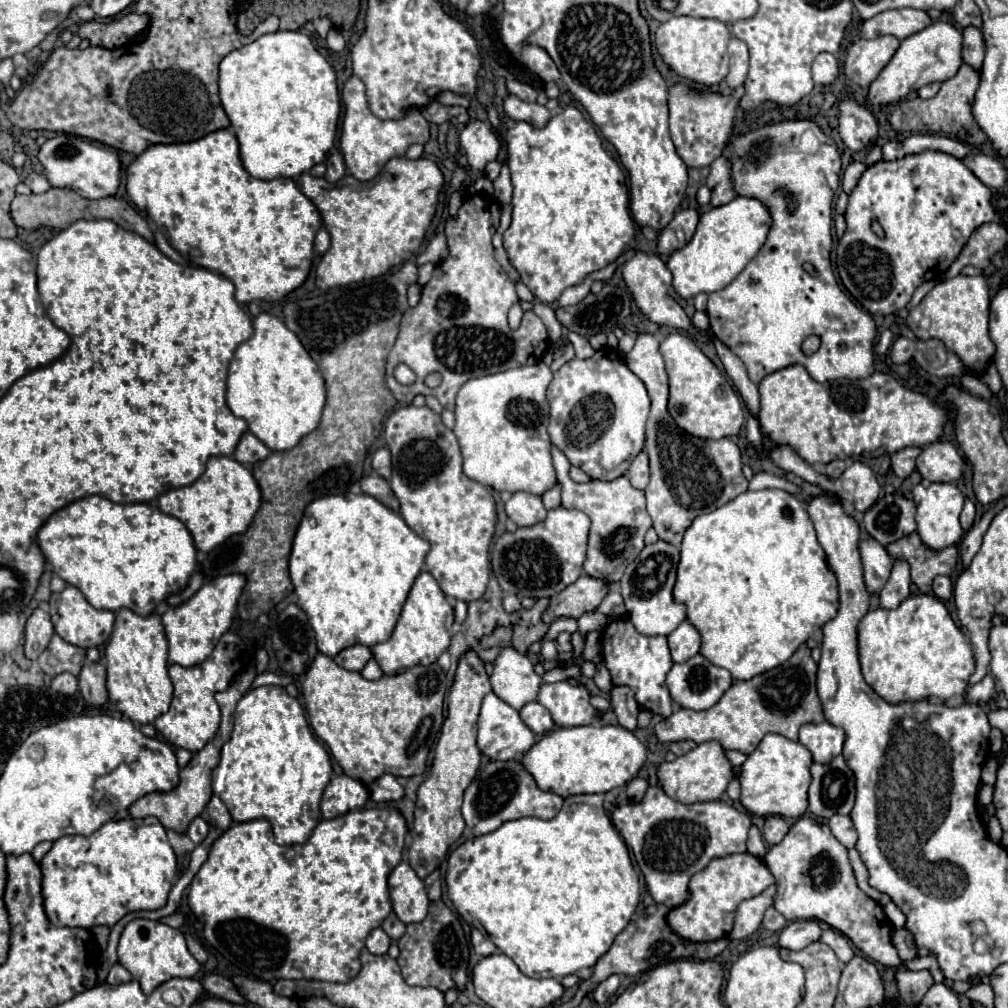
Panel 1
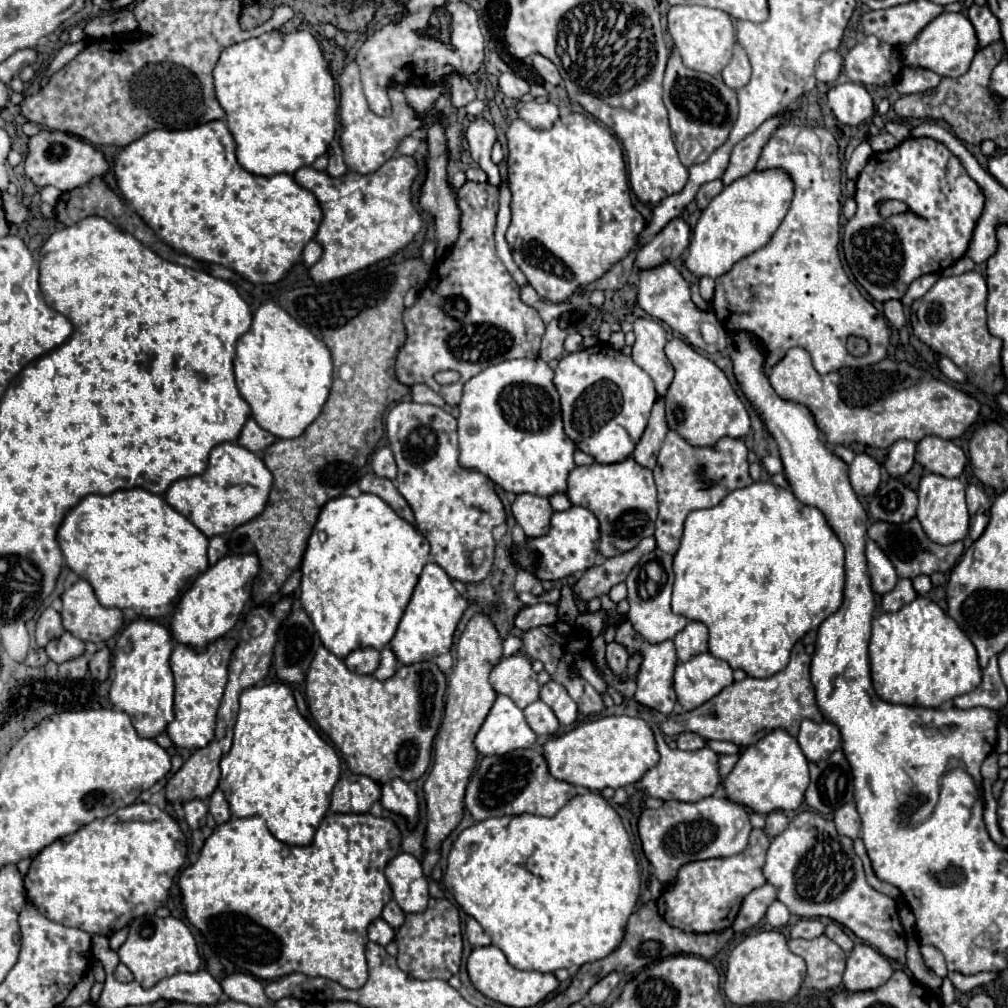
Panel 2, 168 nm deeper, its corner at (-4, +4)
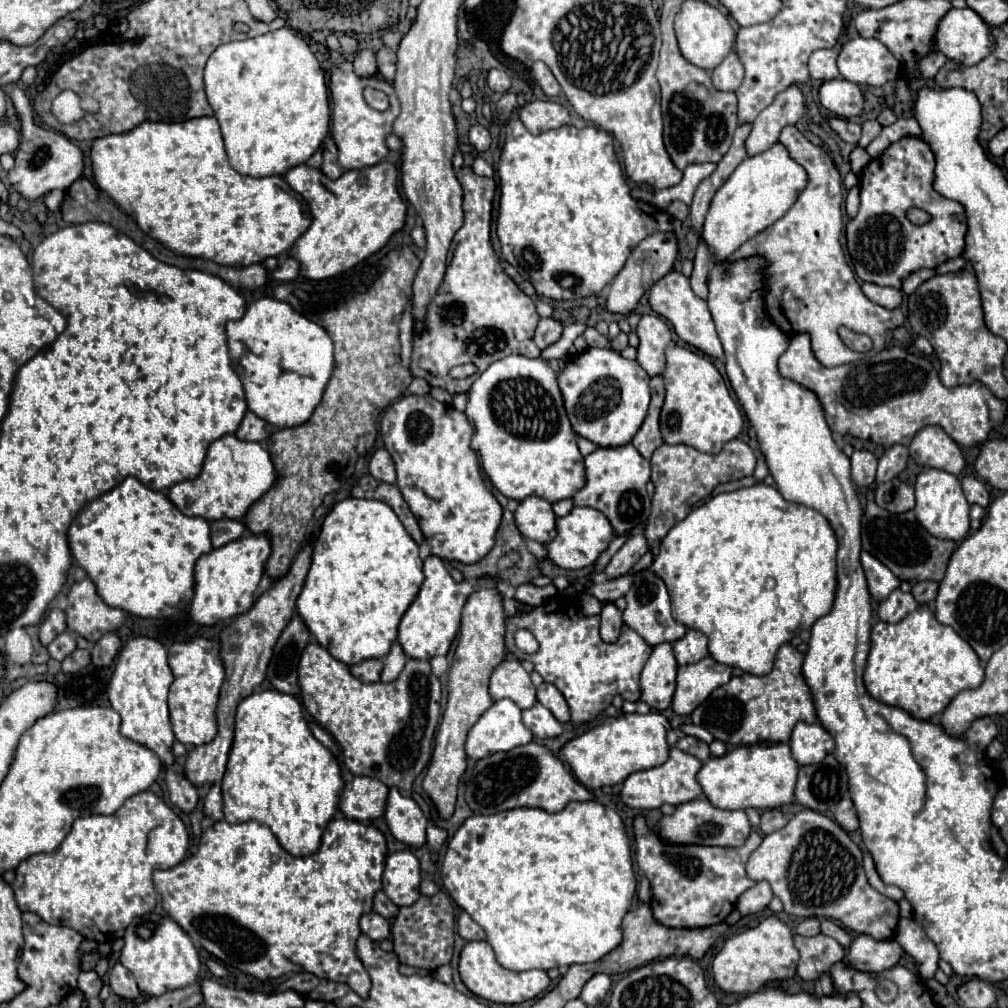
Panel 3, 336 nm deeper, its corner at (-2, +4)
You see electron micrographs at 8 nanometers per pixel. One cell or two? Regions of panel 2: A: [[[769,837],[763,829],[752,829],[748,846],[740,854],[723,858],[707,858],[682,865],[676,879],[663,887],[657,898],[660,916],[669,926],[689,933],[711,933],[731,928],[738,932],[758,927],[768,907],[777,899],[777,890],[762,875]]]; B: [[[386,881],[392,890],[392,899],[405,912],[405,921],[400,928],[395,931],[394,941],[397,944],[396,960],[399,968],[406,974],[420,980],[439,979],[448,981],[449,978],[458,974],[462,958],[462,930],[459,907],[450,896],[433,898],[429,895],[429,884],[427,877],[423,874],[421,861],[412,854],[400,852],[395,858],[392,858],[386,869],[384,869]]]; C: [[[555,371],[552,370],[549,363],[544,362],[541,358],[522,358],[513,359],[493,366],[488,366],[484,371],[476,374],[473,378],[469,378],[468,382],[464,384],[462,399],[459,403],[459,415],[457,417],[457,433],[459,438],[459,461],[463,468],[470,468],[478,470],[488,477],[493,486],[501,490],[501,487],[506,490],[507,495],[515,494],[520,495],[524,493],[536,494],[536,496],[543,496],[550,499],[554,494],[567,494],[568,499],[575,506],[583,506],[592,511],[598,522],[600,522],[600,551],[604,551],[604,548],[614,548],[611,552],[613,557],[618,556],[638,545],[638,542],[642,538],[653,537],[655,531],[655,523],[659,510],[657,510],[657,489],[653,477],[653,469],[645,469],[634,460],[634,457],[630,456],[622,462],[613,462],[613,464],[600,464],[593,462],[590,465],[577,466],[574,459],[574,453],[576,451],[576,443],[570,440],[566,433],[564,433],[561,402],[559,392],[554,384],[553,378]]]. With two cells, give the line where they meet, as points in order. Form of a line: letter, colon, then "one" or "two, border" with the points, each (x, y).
A: two, border (766, 883), (752, 889), (743, 898), (731, 927)
B: two, border (430, 896), (424, 909), (405, 915)
C: two, border (577, 467), (568, 475), (565, 493)

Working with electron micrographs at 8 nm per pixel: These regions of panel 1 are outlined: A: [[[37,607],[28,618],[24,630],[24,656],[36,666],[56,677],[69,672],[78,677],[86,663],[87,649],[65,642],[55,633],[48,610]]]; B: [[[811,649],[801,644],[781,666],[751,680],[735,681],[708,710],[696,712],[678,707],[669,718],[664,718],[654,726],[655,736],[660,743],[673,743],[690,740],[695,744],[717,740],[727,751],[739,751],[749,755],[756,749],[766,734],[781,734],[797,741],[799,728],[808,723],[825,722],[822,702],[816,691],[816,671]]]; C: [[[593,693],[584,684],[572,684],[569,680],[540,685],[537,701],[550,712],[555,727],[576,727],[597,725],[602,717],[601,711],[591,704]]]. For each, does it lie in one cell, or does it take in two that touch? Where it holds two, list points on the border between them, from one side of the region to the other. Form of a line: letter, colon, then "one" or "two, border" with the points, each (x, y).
A: two, border (54, 632), (46, 647), (35, 662)
B: one
C: one

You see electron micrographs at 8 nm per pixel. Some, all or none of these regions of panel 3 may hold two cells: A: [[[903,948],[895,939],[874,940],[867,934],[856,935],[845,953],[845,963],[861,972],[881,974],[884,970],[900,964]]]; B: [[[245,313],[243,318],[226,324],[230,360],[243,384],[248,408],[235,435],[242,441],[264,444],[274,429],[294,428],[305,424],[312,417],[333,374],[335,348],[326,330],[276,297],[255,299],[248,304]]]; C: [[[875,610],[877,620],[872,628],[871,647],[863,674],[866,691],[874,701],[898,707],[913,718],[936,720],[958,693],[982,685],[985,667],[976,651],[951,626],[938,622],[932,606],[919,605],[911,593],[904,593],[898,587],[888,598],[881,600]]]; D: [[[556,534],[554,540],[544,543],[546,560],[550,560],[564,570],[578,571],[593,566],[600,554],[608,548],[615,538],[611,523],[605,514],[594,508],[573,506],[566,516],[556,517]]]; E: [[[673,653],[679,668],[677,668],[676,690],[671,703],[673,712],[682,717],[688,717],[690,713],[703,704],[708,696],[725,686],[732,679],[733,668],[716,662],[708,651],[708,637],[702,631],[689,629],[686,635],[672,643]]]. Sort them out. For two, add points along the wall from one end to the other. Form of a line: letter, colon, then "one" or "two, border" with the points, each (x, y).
A: one
B: two, border (248, 411), (253, 411), (274, 428)
C: two, border (919, 605), (898, 621), (877, 620)
D: one
E: two, border (709, 655), (702, 657), (694, 663), (679, 666)

